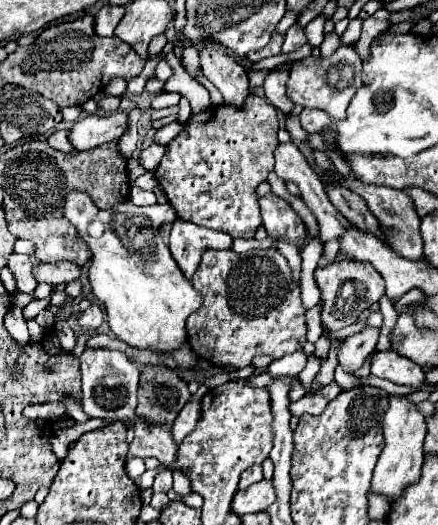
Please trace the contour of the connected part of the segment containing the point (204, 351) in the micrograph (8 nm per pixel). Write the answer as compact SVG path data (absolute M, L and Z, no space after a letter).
M206 249L200 267L192 277L192 285L198 293L202 293L204 301L202 307L188 317L186 329L188 343L200 359L206 359L216 367L230 365L238 371L248 367L258 355L270 355L278 359L298 351L306 343L306 319L300 303L300 287L294 287L290 267L278 249L254 249L242 255L234 251Z

